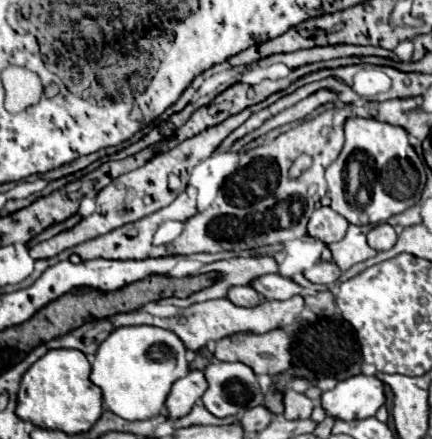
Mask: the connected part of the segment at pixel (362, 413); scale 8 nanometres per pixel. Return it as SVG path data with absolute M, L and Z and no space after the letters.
M354 375L340 381L332 391L324 391L322 407L328 415L334 415L342 421L374 417L376 411L386 403L384 383L378 377Z

